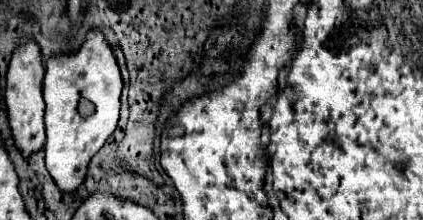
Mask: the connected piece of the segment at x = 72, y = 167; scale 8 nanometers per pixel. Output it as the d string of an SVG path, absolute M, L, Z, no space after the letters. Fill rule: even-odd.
M92 28L86 34L84 44L74 54L54 54L46 60L46 76L44 76L44 102L46 102L46 168L60 190L74 192L84 176L86 166L92 160L92 156L102 148L102 144L112 136L118 124L118 110L120 110L120 92L122 92L122 76L116 62L116 56L112 52L110 42L106 36ZM80 100L90 100L94 104L94 114L82 116L78 112Z

